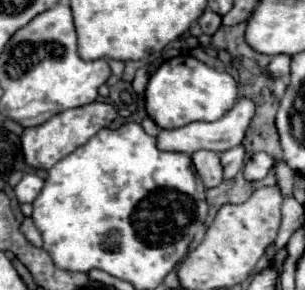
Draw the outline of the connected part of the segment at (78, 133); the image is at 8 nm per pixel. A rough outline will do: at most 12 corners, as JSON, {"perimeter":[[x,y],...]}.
{"perimeter":[[95,100],[23,128],[33,170],[51,170],[117,118]]}

